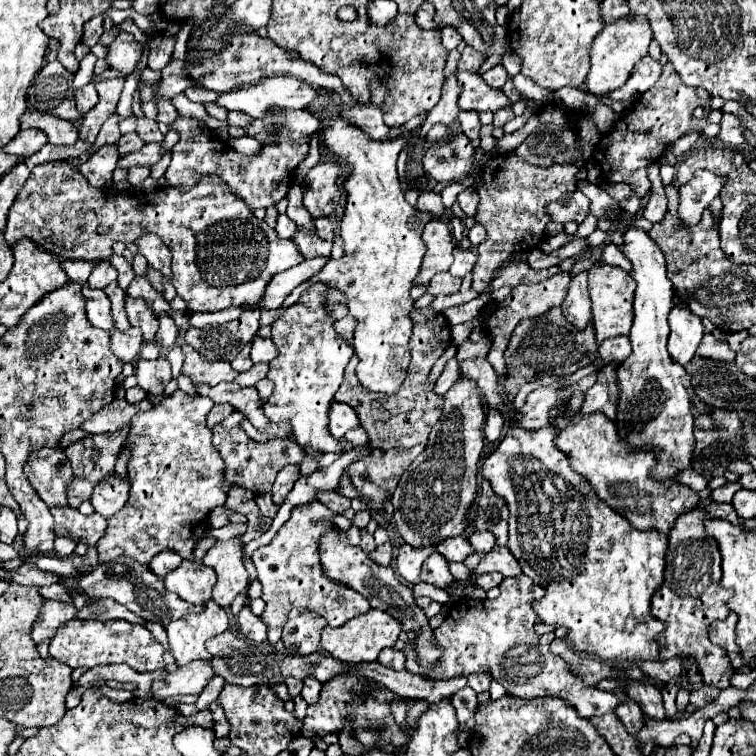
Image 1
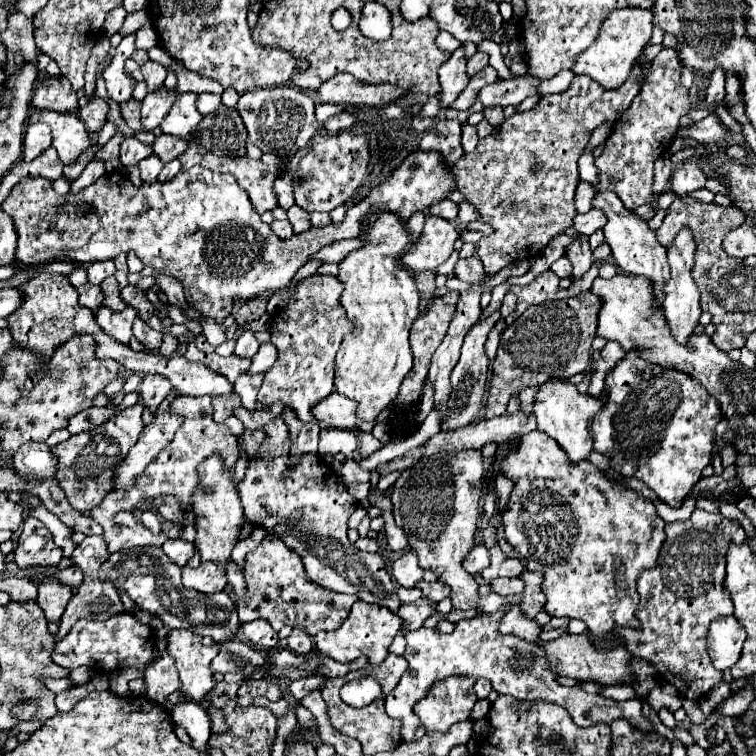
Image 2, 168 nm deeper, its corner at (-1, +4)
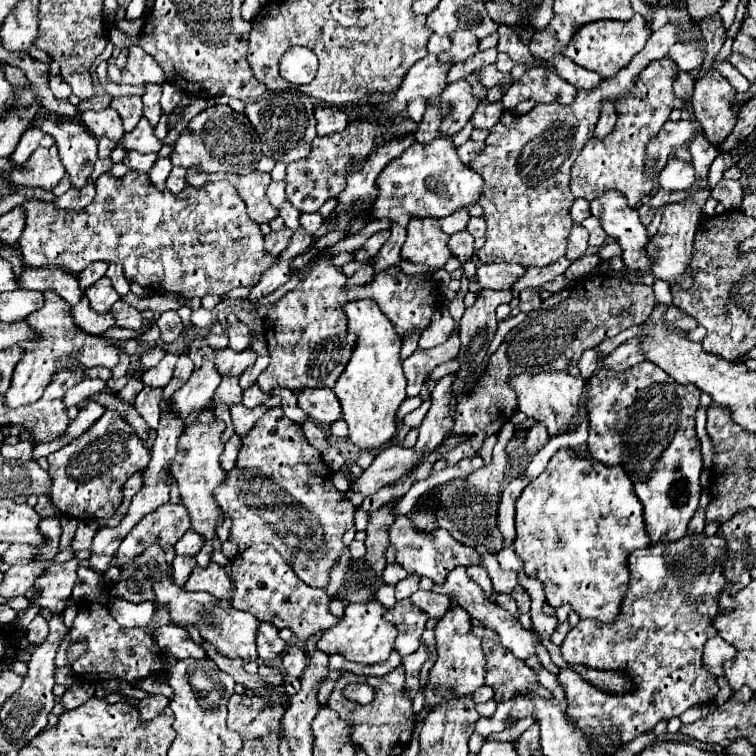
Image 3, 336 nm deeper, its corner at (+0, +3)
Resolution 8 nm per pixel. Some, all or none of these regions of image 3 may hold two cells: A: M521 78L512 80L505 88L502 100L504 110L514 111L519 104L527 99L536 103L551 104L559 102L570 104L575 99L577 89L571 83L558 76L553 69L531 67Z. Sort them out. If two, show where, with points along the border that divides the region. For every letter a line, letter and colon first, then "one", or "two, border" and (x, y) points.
A: one

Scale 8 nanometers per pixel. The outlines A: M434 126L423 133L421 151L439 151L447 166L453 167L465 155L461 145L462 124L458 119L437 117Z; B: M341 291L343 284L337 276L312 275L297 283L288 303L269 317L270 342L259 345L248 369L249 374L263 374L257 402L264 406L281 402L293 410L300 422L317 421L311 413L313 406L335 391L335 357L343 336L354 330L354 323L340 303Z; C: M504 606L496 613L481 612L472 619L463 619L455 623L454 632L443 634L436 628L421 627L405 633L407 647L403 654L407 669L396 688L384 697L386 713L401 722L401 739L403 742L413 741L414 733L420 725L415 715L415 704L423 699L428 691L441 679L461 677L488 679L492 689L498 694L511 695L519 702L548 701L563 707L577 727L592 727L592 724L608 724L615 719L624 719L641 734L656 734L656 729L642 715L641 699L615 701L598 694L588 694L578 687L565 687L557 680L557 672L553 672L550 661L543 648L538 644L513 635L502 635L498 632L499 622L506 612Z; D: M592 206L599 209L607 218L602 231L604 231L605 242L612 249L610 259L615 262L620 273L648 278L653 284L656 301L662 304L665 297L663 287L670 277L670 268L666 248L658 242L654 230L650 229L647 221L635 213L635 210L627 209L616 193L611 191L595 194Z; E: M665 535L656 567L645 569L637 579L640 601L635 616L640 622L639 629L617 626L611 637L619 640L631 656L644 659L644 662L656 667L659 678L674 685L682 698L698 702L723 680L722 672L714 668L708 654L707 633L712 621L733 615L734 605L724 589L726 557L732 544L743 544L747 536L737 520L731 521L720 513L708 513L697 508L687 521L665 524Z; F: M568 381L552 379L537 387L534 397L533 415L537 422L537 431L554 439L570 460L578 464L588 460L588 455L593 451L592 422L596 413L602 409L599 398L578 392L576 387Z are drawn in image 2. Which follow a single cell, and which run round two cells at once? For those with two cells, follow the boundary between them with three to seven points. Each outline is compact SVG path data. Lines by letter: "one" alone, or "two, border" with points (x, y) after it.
A: one
B: two, border (271, 341), (271, 344), (277, 351), (277, 355), (275, 361), (264, 374)
C: one
D: one
E: one
F: one

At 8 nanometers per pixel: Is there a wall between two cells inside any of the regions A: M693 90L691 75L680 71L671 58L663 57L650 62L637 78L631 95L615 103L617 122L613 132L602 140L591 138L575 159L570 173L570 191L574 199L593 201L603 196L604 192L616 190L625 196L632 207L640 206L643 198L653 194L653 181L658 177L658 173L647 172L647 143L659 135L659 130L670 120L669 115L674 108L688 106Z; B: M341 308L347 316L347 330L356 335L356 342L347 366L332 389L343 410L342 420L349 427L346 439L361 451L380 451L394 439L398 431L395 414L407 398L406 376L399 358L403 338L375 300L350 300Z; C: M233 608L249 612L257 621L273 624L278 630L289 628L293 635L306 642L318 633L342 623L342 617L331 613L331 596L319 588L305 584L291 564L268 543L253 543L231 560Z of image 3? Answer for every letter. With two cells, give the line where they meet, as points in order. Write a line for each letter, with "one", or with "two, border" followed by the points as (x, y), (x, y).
A: two, border (679, 70), (675, 75), (673, 92), (678, 97), (681, 97), (687, 105)
B: one
C: one

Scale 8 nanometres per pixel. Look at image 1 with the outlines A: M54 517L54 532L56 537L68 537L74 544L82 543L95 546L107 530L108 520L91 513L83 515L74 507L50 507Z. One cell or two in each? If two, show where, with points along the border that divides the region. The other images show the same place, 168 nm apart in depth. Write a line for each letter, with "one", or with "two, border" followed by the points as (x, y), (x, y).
A: one

